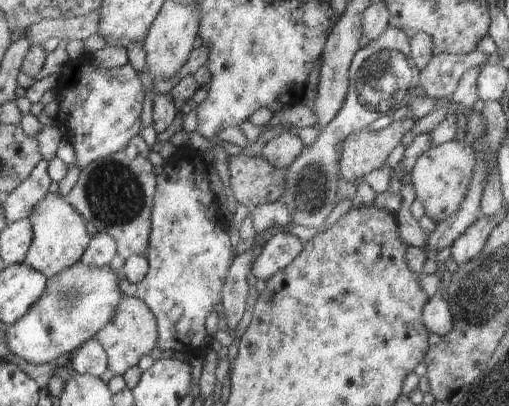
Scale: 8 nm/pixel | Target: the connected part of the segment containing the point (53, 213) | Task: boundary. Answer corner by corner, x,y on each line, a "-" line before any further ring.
48,193
33,208
28,220
33,230
33,239
24,263
40,271
46,278
80,261
91,241
91,236
86,231
86,222
60,193

